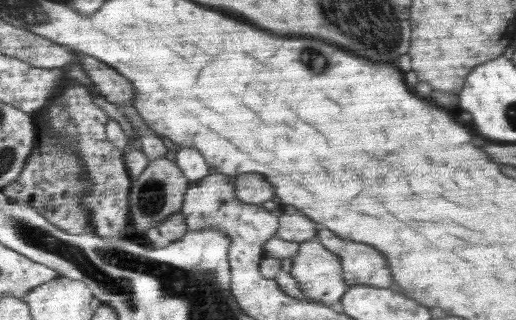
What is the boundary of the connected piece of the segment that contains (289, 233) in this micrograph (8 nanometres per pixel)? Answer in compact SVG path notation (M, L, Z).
M279 212L276 238L287 242L306 242L315 239L319 224L301 212Z

